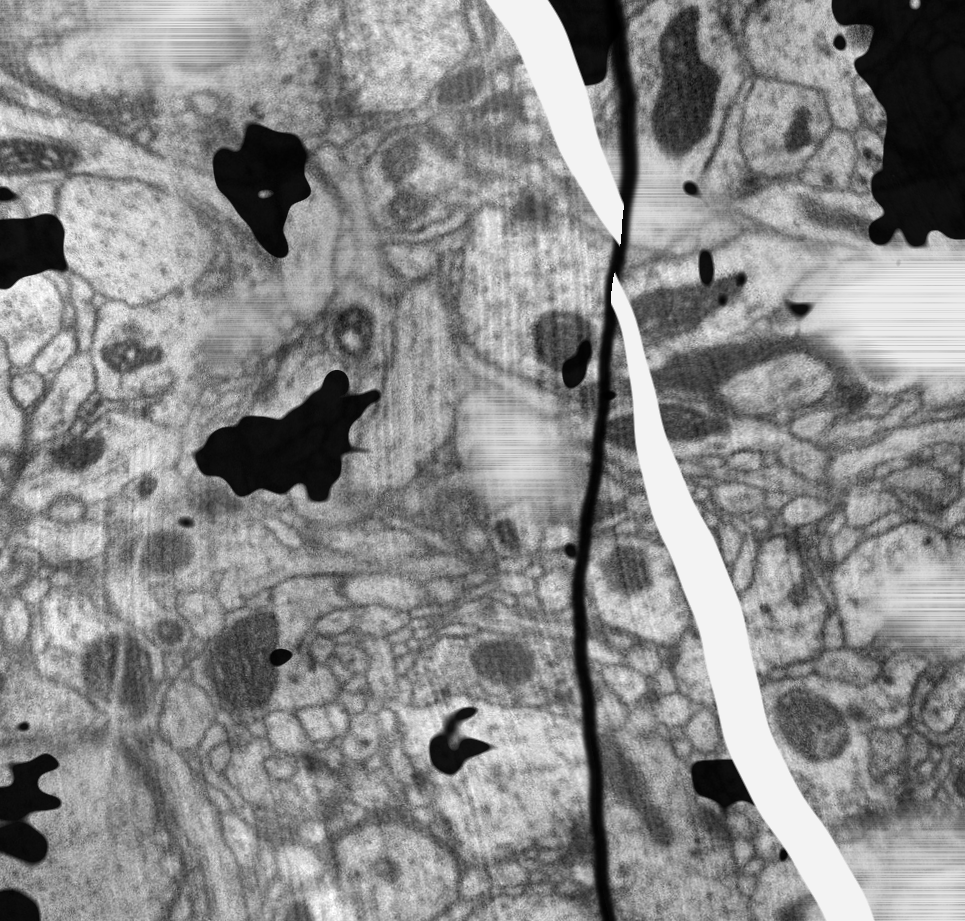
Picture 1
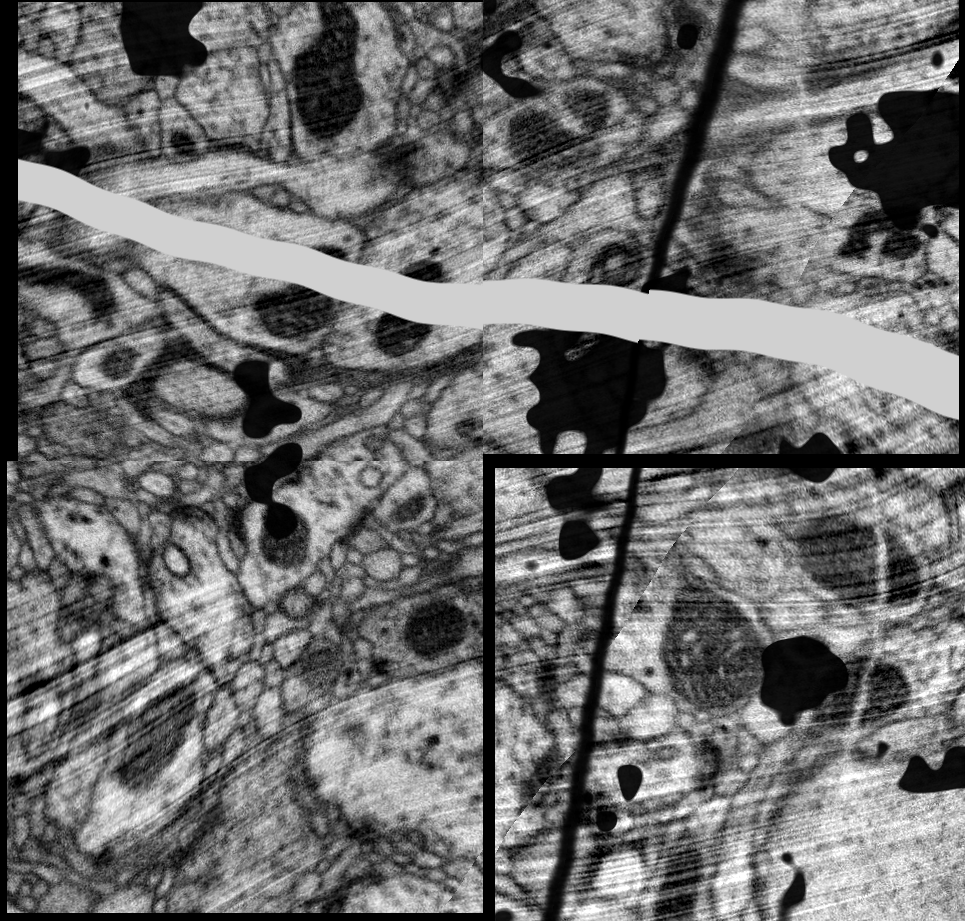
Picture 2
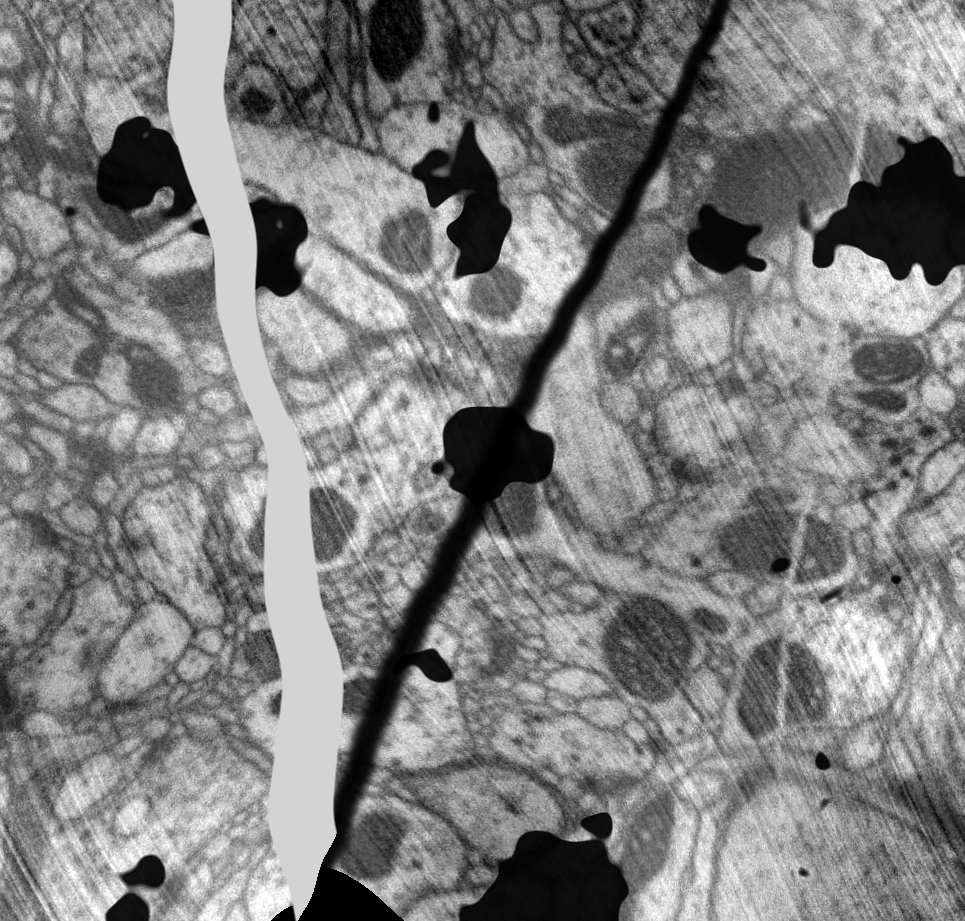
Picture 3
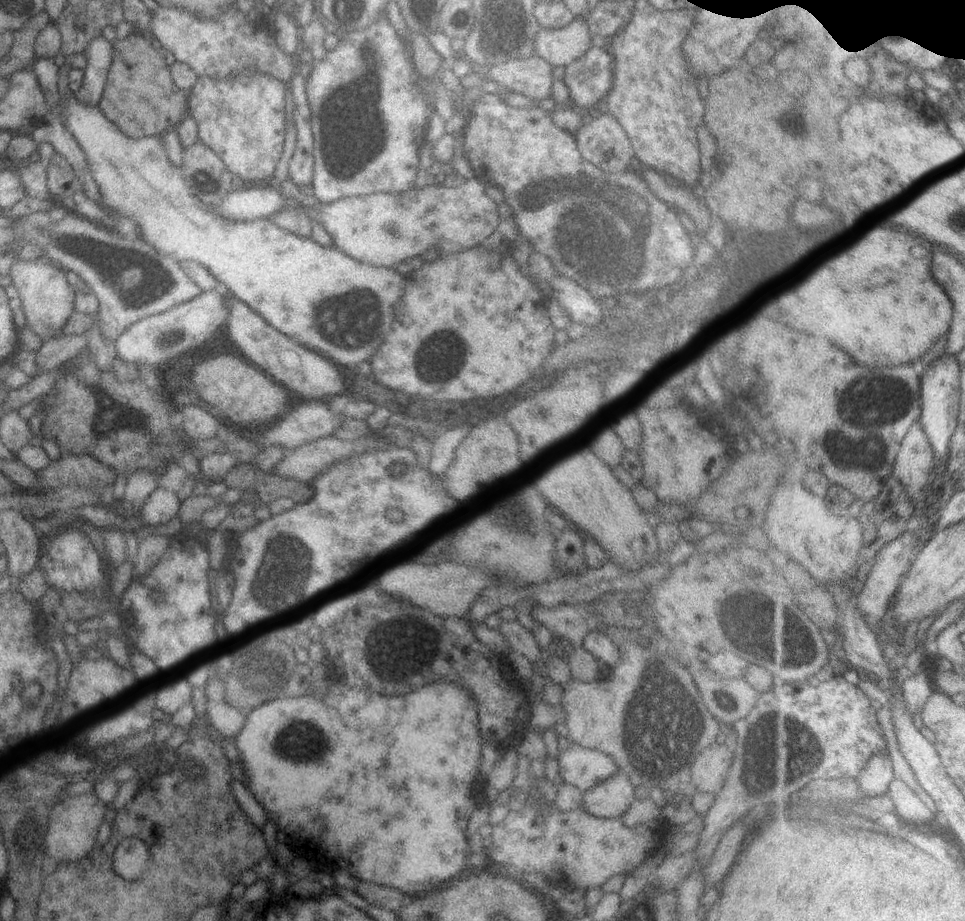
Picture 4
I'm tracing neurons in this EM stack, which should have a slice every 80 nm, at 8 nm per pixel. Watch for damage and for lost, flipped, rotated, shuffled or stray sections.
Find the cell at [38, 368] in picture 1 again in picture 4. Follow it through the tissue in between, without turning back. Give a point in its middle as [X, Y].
[940, 388]

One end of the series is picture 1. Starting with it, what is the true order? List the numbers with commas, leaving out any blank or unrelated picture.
1, 2, 4, 3

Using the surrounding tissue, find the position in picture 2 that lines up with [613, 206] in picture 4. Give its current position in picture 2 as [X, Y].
[563, 103]

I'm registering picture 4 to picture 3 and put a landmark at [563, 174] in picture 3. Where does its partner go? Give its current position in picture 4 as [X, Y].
[530, 237]

